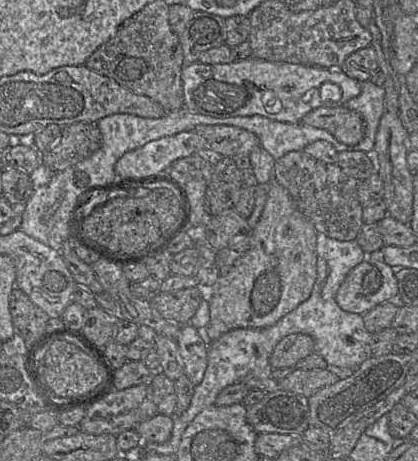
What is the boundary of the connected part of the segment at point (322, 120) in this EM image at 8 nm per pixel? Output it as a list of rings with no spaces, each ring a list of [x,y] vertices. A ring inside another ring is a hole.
[[[344,105],[316,108],[307,113],[301,123],[324,129],[346,145],[358,144],[364,136],[362,117]]]

